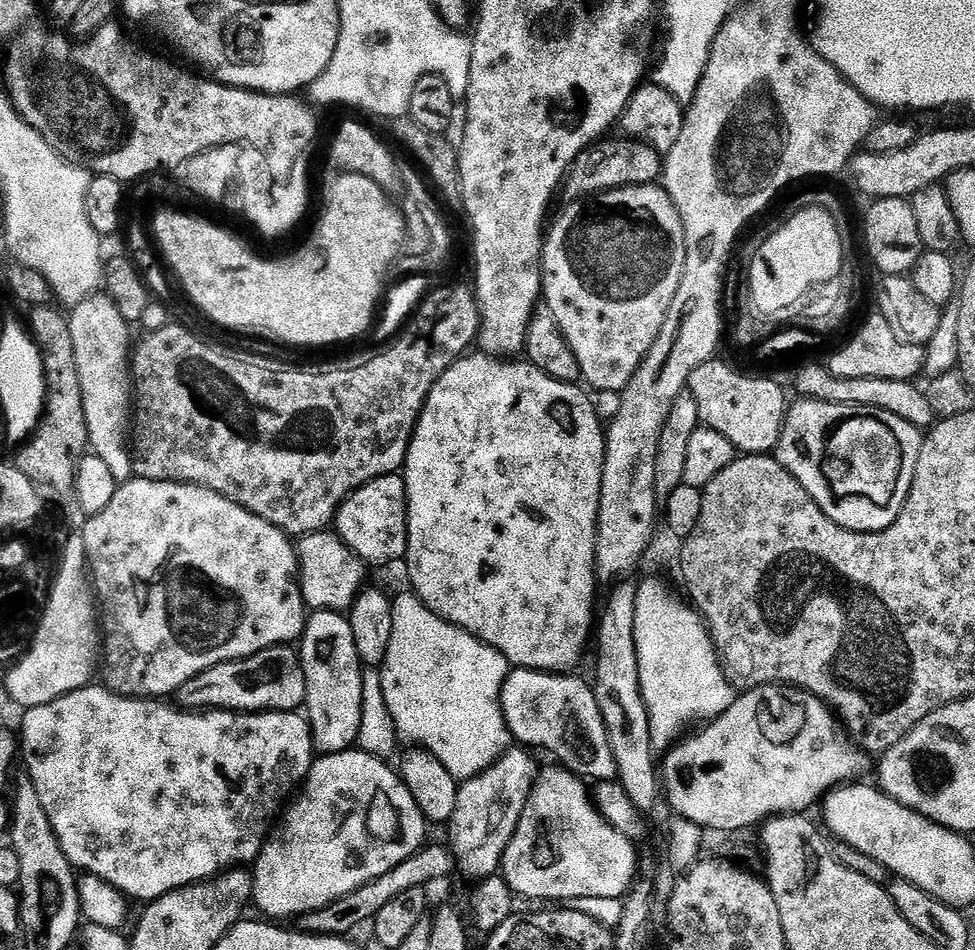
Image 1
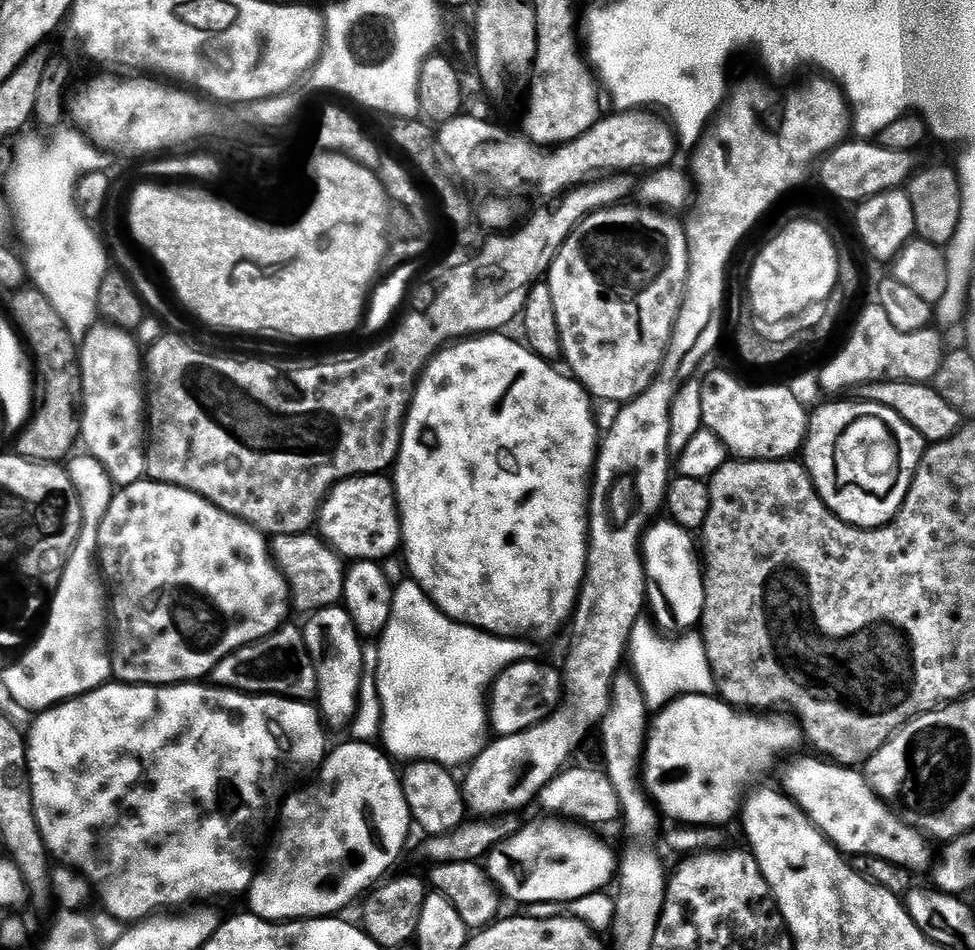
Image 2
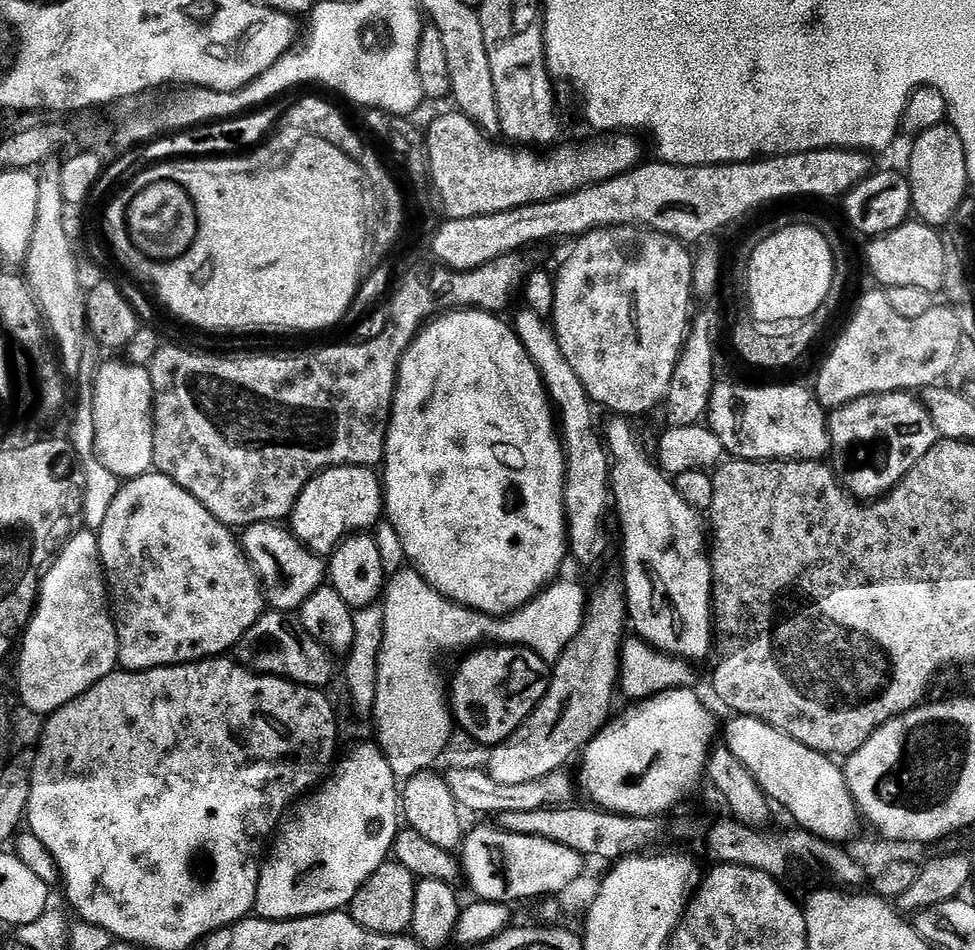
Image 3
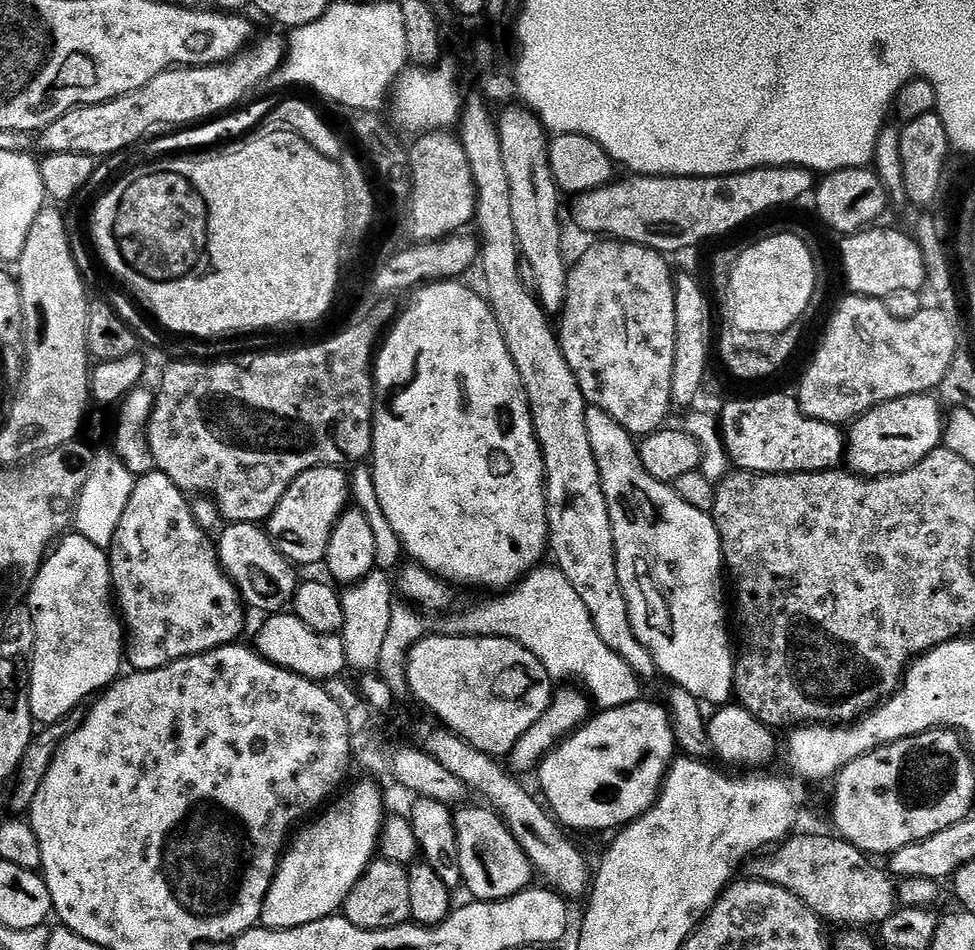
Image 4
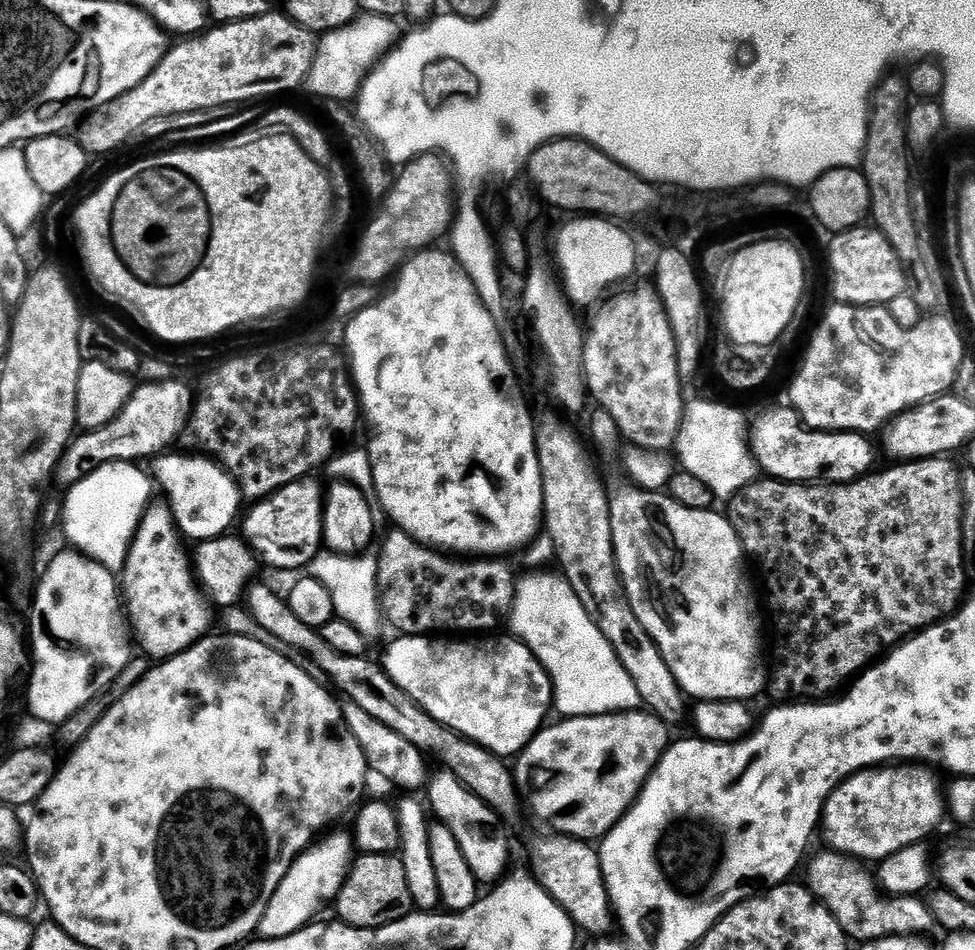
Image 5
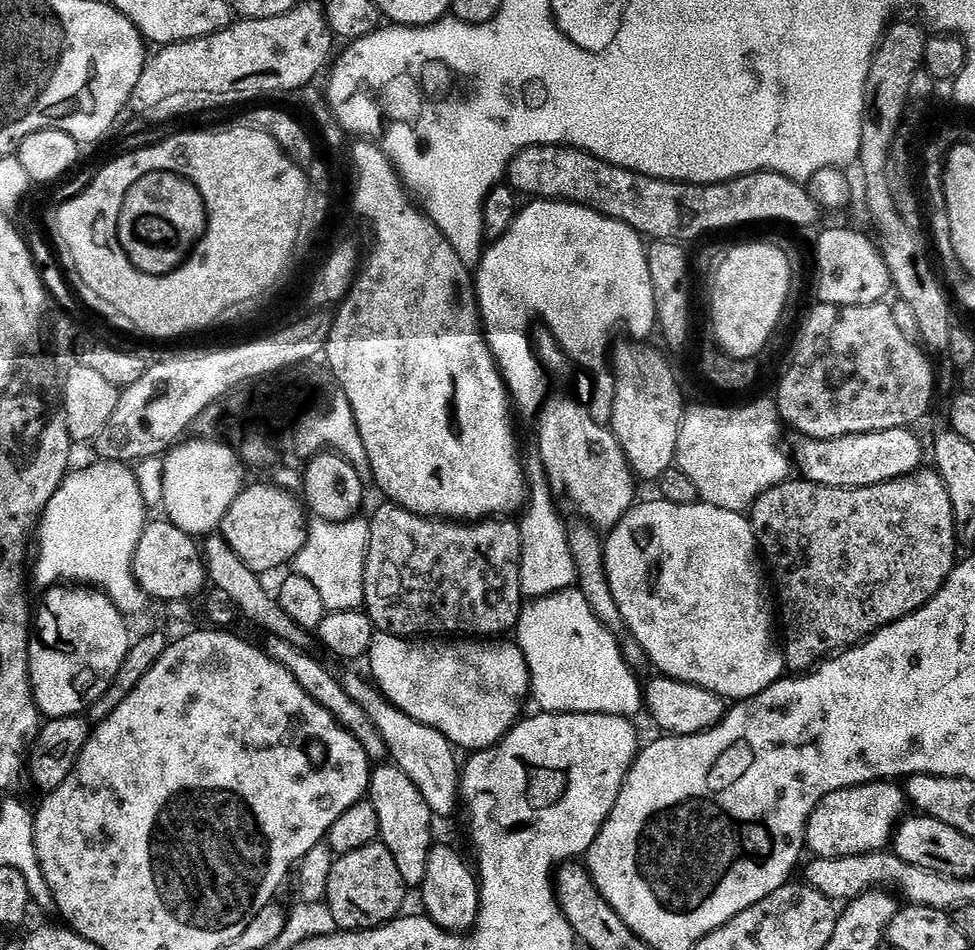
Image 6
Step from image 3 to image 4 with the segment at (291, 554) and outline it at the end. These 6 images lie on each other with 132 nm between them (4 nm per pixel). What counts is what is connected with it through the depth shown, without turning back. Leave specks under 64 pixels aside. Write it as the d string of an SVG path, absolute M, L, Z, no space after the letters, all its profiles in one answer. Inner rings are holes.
M229 523L227 527L219 533L220 540L218 536L218 555L224 575L235 584L241 601L249 609L257 608L258 611L264 612L260 614L276 614L287 609L298 587L297 565L282 555L260 524Z

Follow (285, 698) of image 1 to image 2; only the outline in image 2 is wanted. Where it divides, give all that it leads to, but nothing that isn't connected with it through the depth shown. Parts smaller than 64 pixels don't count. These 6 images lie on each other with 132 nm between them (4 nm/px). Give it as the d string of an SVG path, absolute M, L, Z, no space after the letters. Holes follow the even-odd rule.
M281 626L253 644L230 653L210 674L219 687L233 688L236 692L263 694L265 696L287 696L290 700L311 701L316 695L318 678L310 650L299 627Z

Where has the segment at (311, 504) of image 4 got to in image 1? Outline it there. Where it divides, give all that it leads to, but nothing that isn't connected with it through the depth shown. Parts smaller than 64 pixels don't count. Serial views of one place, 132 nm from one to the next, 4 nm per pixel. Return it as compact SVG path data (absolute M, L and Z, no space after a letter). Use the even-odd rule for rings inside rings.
M403 475L379 476L370 483L363 484L358 491L350 493L336 512L334 531L337 536L344 539L346 546L350 546L350 550L356 553L365 565L403 561L408 555L408 487L404 485Z

